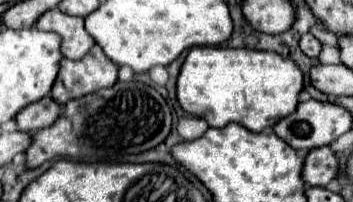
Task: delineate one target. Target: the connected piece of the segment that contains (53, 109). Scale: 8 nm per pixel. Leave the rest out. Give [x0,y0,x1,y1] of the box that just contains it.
[16,98,60,132]

